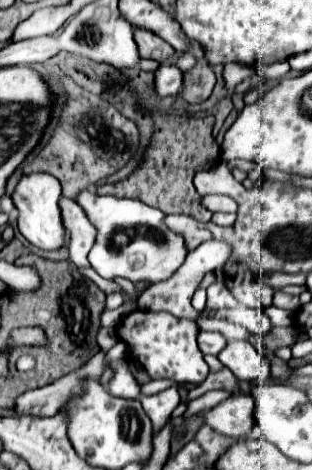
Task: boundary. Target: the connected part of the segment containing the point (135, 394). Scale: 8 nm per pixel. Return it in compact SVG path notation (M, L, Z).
M112 361L110 367L116 369L116 375L108 385L108 393L118 395L122 399L138 399L140 397L140 385L132 377L126 361Z

